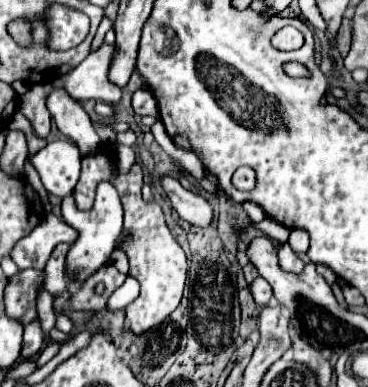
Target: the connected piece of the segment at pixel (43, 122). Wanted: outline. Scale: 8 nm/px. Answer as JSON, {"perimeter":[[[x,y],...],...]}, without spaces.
{"perimeter":[[[35,84],[27,90],[27,94],[19,98],[19,106],[17,106],[17,110],[29,118],[33,132],[39,138],[47,138],[51,128],[51,116],[45,106],[45,98],[49,92],[51,92],[51,84],[39,84],[39,86]]]}

